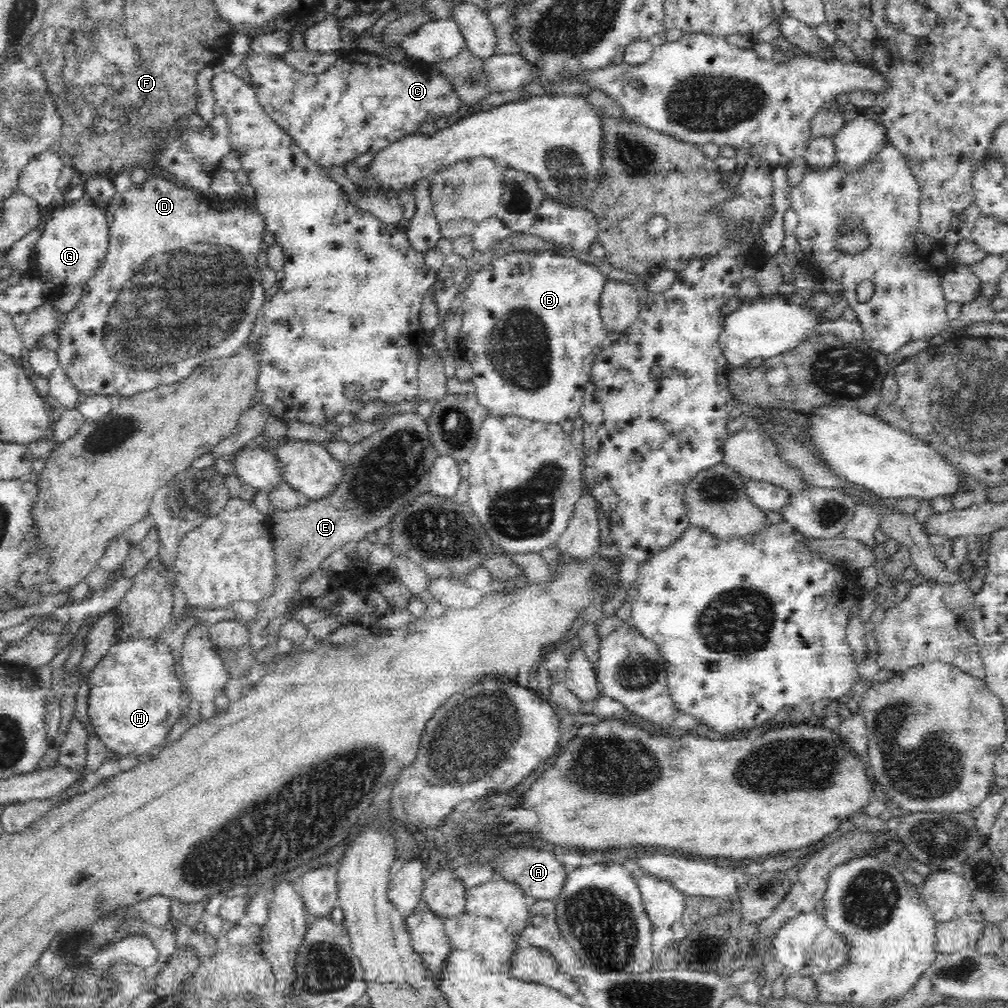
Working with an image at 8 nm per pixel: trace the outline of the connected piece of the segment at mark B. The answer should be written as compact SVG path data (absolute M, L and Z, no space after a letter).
M512 251L504 257L490 261L472 273L466 293L468 300L464 302L458 354L471 362L473 373L470 380L475 386L478 402L491 412L492 417L520 417L534 422L560 423L566 420L574 421L582 416L585 386L591 380L592 367L598 355L609 344L608 330L600 307L607 280L608 277L596 269L596 266L584 262L576 254L557 254L551 251L535 251L529 254L524 251Z

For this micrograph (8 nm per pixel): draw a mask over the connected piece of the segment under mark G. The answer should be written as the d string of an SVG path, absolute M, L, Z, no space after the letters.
M83 196L79 200L74 200L69 204L61 205L59 209L52 212L46 223L46 232L38 237L38 244L34 249L38 261L38 274L45 274L53 280L56 288L67 284L83 284L88 278L92 278L97 266L100 266L102 258L106 256L109 246L109 222L106 210L102 206L96 205L96 201L88 196Z

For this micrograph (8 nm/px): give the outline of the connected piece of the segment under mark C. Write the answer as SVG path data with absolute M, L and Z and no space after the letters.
M355 47L341 52L335 63L330 65L326 71L320 72L320 74L306 74L300 72L300 70L297 70L294 66L287 64L282 54L276 54L275 52L248 51L243 56L240 64L246 66L250 71L251 85L258 95L260 104L272 117L272 120L275 120L286 133L292 137L292 140L304 150L308 158L315 161L317 166L324 169L331 169L334 166L346 166L348 163L353 163L355 158L363 154L372 153L374 155L379 150L382 150L382 148L396 142L399 138L418 133L426 122L436 122L439 118L451 119L450 116L452 114L464 114L464 110L467 107L467 105L464 104L463 98L456 92L451 78L443 71L440 71L441 62L424 62L423 60L411 58L411 56L407 56L405 62L394 62L394 60L390 60L388 57L382 57L382 54L374 54L370 50L358 50L358 47Z

